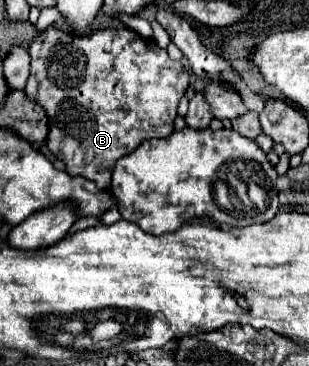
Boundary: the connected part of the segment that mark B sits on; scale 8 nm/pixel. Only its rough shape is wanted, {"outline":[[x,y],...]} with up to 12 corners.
{"outline":[[49,26],[25,94],[71,176],[173,132],[189,74],[129,28]]}

